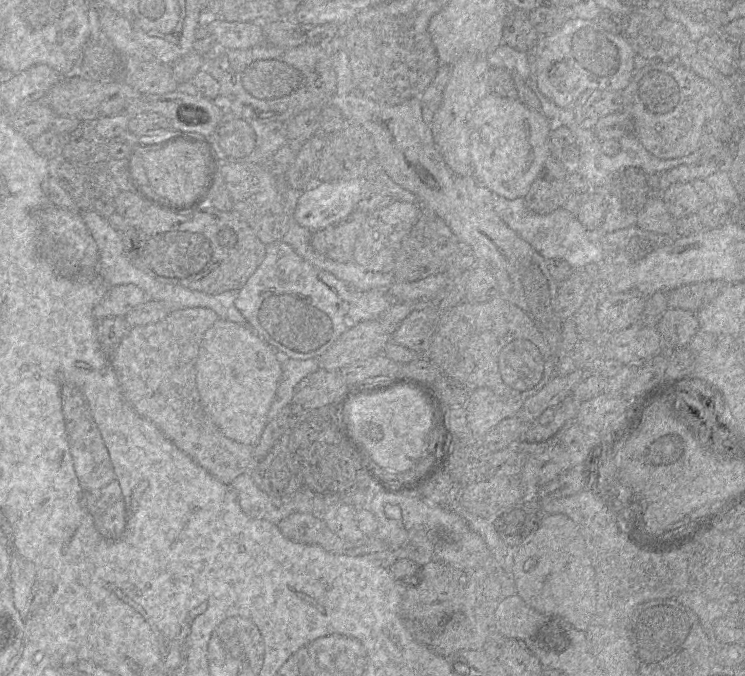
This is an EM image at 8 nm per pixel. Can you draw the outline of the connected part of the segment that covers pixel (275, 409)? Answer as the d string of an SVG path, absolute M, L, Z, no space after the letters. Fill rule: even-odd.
M278 351L276 356L281 364L282 376L268 412L268 421L275 419L280 411L291 403L294 390L300 381L320 369L319 358L298 360Z

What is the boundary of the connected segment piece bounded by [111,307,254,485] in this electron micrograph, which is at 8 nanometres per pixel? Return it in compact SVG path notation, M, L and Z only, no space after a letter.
M209 308L173 311L156 323L131 328L113 352L112 367L124 400L154 423L179 450L225 485L254 464L253 446L227 438L204 412L196 386L196 362L205 332L219 319Z

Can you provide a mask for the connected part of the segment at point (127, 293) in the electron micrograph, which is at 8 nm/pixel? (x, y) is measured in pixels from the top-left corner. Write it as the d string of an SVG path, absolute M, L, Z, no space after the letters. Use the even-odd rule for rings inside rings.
M127 284L112 287L94 307L93 316L97 321L107 317L125 316L147 301L148 297L144 291L135 285Z

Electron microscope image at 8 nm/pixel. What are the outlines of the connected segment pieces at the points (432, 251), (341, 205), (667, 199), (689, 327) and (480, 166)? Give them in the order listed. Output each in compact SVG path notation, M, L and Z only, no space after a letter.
M421 206L420 215L405 237L396 257L395 282L414 282L449 270L449 258L458 249L458 239L446 222L429 208Z
M363 178L333 182L320 182L314 179L302 191L294 213L295 220L312 232L336 225L356 210L365 189L366 184Z
M675 183L662 192L662 199L674 219L697 213L702 202L692 183Z
M668 308L656 326L664 351L688 347L699 329L697 313Z
M489 91L475 106L470 120L469 152L474 178L492 193L510 200L524 198L550 157L549 136L553 126L541 110L527 107L519 99L506 98Z

